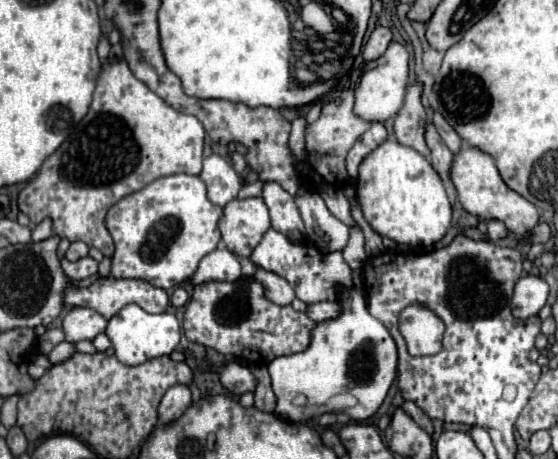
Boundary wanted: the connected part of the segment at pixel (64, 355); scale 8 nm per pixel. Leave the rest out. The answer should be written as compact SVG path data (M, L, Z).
M64 340L64 342L60 342L60 344L48 354L48 360L50 360L52 364L60 364L60 362L68 360L72 354L76 354L76 346L74 346L74 344L68 344L68 342Z

